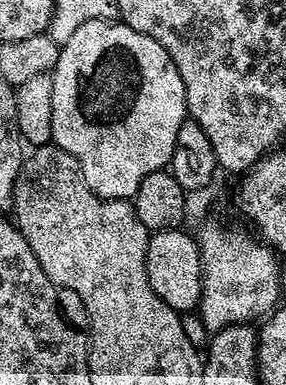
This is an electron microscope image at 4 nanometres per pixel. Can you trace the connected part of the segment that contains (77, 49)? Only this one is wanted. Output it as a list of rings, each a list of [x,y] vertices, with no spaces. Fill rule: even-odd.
[[[89,20],[59,47],[52,75],[50,139],[76,158],[84,182],[97,196],[106,200],[130,200],[148,174],[161,172],[169,165],[176,146],[176,130],[180,130],[188,113],[180,70],[176,70],[168,50],[160,42],[121,22]]]

